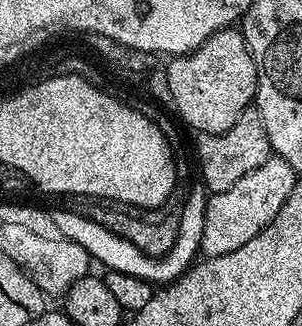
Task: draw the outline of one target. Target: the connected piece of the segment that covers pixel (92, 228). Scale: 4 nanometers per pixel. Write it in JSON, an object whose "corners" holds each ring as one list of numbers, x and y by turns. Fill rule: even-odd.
{"corners":[[197,181,190,189,187,199,183,203,184,206,182,205,180,208,178,235,173,247,165,257,158,258,148,256,143,250,133,246,133,243,129,243,124,237,117,236,116,233,109,231,108,228,101,227,100,224,93,223,92,220,80,217,73,209,68,209,68,211,65,209,54,210,51,213,51,218,54,226,66,238,81,243,92,260,105,265,103,267,106,270,121,271,122,274,135,275,155,285,164,285,170,284,183,274,187,268,190,268,200,252,208,196,206,186,201,181]]}

